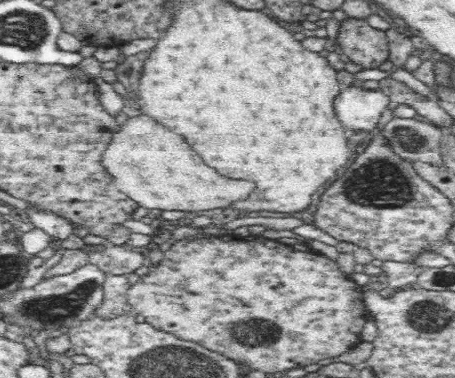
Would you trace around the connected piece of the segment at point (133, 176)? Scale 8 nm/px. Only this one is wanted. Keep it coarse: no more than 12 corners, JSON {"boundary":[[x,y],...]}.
{"boundary":[[145,113],[100,155],[145,209],[201,211],[249,195]]}

